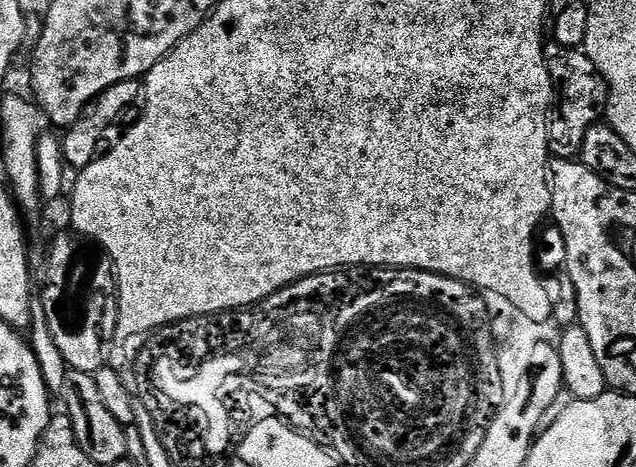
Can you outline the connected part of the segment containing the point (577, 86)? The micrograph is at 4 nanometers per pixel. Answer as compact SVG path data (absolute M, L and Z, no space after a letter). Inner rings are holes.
M552 41L545 46L544 59L548 63L554 92L554 102L548 112L548 153L558 159L570 159L579 156L587 131L605 118L608 82L582 49L563 47Z

